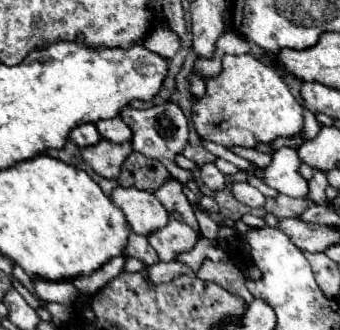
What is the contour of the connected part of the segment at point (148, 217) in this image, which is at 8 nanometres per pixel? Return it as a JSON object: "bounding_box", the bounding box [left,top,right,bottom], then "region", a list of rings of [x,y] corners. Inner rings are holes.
{"bounding_box":[113,187,169,237],"region":[[[115,187],[113,203],[123,211],[127,223],[137,235],[147,237],[163,229],[169,221],[169,213],[159,203],[159,199],[151,193],[143,193],[141,189]]]}

